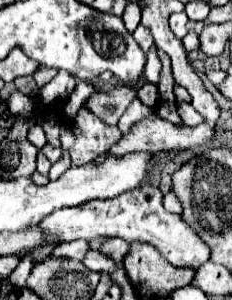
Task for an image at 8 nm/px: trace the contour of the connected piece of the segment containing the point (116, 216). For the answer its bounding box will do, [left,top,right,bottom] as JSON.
[39,184,209,268]

